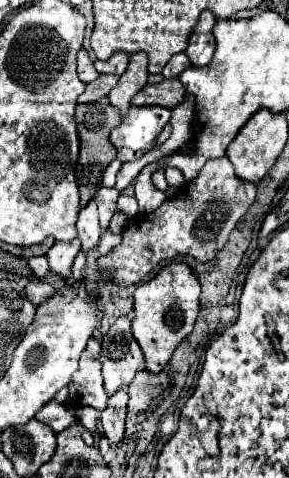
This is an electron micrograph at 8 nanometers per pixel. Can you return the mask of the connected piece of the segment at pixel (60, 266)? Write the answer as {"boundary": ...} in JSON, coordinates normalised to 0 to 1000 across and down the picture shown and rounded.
{"boundary":[[[266,496],[253,504],[197,504],[163,525],[170,563],[211,579],[239,579],[246,575],[246,550],[273,525],[280,525],[280,508],[266,508]]]}

